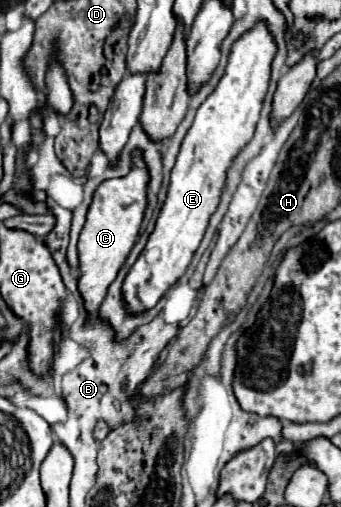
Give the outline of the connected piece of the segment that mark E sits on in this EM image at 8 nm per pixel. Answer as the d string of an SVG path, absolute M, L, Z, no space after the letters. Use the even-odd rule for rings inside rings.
M258 21L250 31L232 43L222 79L196 111L194 123L182 141L176 165L170 175L168 197L158 215L154 233L150 235L142 255L132 265L124 281L122 291L128 309L146 311L154 307L164 291L172 287L190 265L192 255L208 227L208 219L218 207L226 171L232 165L232 159L254 135L262 101L268 93L274 55L274 35L264 21Z

